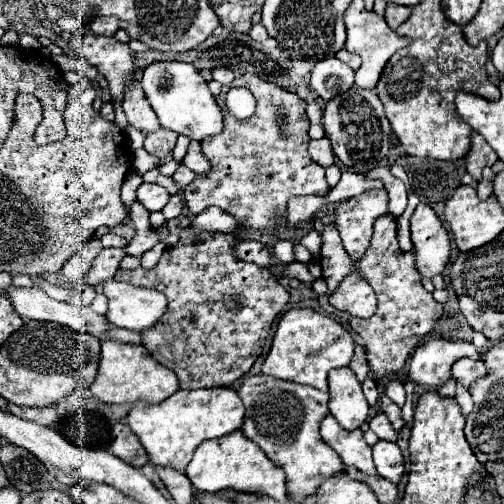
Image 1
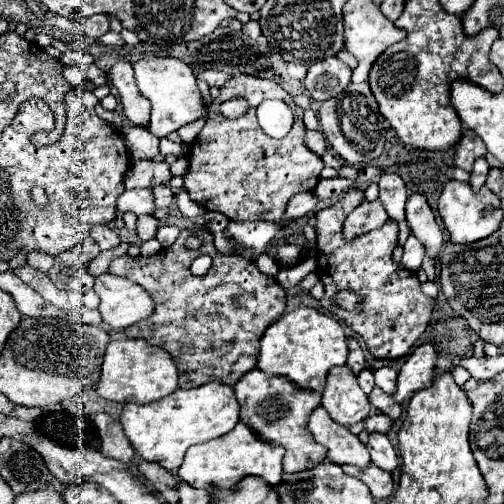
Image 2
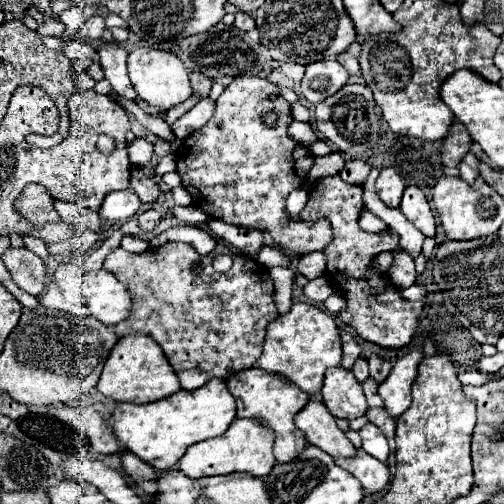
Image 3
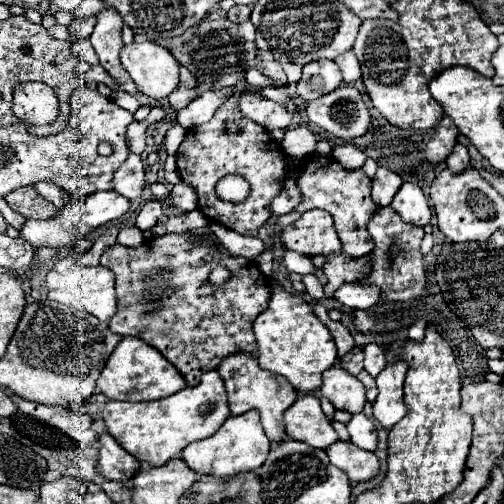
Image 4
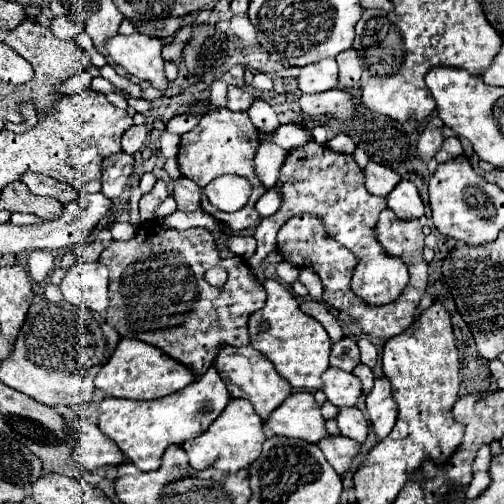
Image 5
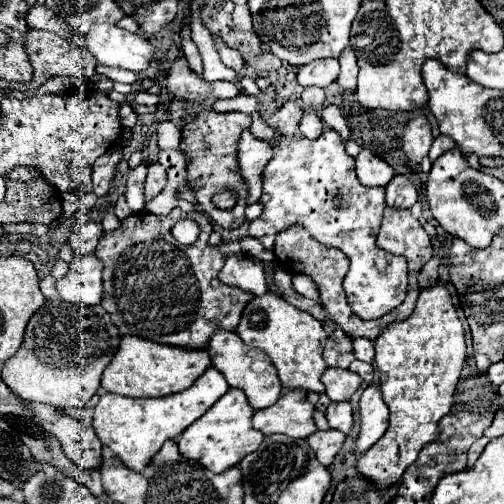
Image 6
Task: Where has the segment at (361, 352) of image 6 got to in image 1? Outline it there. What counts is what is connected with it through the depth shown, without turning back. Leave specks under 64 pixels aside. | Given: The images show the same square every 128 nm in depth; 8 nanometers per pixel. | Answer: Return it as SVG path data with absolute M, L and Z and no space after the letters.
M388 380L388 382L386 382L386 388L384 388L384 394L386 394L392 402L396 402L398 406L404 406L404 402L406 402L404 386L402 386L402 382L398 382L398 380Z

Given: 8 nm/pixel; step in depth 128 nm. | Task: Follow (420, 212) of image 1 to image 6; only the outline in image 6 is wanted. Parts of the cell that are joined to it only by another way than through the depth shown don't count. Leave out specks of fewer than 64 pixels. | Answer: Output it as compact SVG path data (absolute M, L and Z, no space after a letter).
M396 174L390 180L390 184L386 186L386 204L388 206L410 208L416 200L418 200L418 192L416 192L414 184L402 174Z

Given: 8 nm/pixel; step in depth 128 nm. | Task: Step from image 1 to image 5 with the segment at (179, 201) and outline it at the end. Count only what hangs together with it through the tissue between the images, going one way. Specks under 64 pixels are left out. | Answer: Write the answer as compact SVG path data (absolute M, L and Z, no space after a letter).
M118 152L106 158L106 170L102 170L102 194L106 198L116 198L122 194L130 180L134 158L126 152Z

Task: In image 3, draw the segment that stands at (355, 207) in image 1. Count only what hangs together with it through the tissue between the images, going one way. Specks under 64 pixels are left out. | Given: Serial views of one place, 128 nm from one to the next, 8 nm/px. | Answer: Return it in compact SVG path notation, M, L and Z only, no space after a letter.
M364 210L364 212L360 214L360 228L364 228L366 232L374 232L374 234L388 230L388 226L386 226L378 216L374 216L374 214L368 212L368 210Z

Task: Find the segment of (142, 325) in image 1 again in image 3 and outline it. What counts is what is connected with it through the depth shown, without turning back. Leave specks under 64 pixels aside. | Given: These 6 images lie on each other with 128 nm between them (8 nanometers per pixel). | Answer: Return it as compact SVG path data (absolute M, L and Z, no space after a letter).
M108 270L86 272L82 276L80 292L86 296L92 316L106 326L118 324L130 312L128 290Z

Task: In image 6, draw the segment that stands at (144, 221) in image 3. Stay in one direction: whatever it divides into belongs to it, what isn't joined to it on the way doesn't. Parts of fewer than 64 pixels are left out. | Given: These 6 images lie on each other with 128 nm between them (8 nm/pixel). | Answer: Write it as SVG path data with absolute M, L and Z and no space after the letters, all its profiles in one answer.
M150 164L148 166L148 176L146 176L146 182L144 182L144 196L146 200L154 198L156 194L162 192L166 184L166 170L162 164Z

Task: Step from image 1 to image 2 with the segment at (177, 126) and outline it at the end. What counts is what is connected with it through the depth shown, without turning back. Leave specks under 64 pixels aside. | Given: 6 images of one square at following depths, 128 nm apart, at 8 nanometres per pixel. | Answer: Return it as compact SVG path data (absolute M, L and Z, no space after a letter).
M144 56L138 62L132 64L134 78L138 84L140 94L144 94L152 102L152 120L150 120L150 132L154 136L166 136L180 126L196 120L204 112L204 102L200 98L196 76L188 64L184 64L178 58L170 56Z

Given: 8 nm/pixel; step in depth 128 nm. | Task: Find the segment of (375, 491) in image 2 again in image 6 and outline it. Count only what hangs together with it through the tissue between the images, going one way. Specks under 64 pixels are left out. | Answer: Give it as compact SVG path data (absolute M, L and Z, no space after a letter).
M316 430L306 440L308 440L310 448L314 450L318 462L324 466L330 466L336 452L340 450L344 438L346 438L346 434L340 430Z

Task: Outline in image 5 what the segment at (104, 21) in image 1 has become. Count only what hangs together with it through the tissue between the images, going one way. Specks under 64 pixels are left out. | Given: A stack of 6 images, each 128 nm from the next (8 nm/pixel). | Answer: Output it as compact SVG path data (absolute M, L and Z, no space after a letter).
M56 16L50 20L50 32L60 40L74 40L76 34L82 30L82 24L82 20L78 24L78 20L72 16Z

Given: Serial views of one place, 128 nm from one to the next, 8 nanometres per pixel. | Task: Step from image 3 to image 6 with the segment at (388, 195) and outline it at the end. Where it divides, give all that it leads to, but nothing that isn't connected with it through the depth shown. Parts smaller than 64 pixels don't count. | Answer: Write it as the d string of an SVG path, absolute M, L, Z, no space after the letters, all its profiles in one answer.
M362 150L356 156L356 176L364 186L386 186L392 180L394 170L374 152Z

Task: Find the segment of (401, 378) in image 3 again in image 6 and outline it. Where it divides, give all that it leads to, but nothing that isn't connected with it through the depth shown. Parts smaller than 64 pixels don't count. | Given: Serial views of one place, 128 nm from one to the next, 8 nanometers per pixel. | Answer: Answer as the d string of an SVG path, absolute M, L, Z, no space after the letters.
M368 386L360 396L360 434L354 442L354 454L360 456L386 432L388 408L376 386Z

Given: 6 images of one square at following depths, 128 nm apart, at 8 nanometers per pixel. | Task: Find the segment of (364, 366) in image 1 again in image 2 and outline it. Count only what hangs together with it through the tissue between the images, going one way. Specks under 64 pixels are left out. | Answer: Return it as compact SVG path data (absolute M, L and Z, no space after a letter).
M356 338L348 339L348 350L346 365L350 370L354 370L358 374L364 368L364 352L362 352L362 348L360 348L360 344L358 344Z

